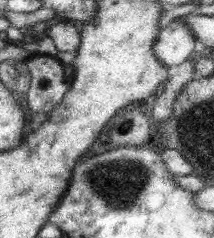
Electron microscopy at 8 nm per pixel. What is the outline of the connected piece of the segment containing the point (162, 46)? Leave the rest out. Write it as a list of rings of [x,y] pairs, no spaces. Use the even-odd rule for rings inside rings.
[[[179,18],[159,32],[153,44],[153,53],[159,62],[163,62],[163,66],[173,70],[185,64],[198,45],[194,33],[186,26],[186,21]]]

